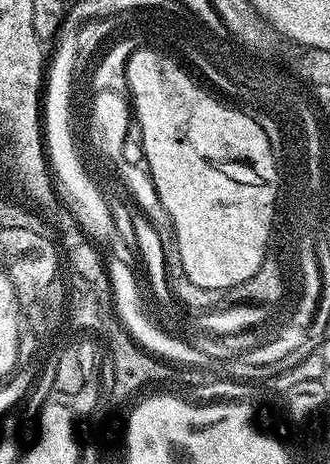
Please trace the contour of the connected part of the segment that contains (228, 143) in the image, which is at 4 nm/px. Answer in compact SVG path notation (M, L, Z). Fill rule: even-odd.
M140 49L133 52L128 58L126 71L128 89L133 104L133 119L143 134L143 154L145 167L150 172L153 185L159 194L160 201L169 213L169 217L175 226L175 240L180 246L181 265L188 275L189 280L204 289L221 289L238 285L241 281L248 280L251 272L256 269L259 255L263 255L263 247L267 239L267 219L271 219L271 195L275 195L275 171L271 171L271 151L267 151L267 139L263 139L263 131L251 123L251 119L243 119L243 115L235 115L235 111L223 111L223 107L211 103L203 91L195 91L171 63L167 63L166 57L161 52L153 52L150 49Z

